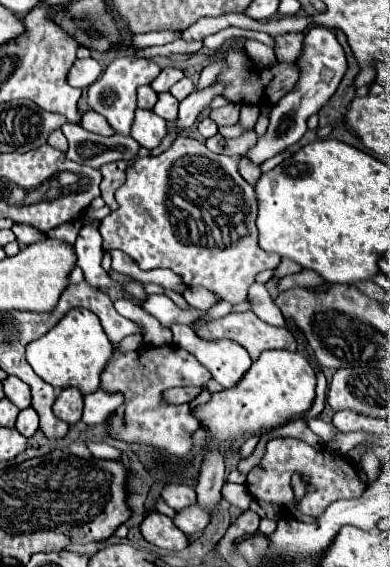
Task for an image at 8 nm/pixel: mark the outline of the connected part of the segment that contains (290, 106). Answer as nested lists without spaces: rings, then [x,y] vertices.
[[[315,26],[307,32],[305,52],[301,58],[297,58],[297,64],[301,66],[301,78],[297,82],[297,88],[293,92],[289,92],[287,96],[283,96],[283,100],[279,100],[279,104],[271,110],[271,122],[269,122],[267,132],[263,136],[259,136],[257,144],[251,150],[247,150],[247,154],[245,154],[245,158],[249,158],[257,166],[261,166],[265,160],[281,154],[291,144],[299,142],[299,138],[307,130],[307,118],[311,114],[319,112],[319,108],[331,98],[331,94],[337,90],[337,86],[347,70],[347,60],[345,60],[343,48],[337,42],[335,34],[325,26]]]

